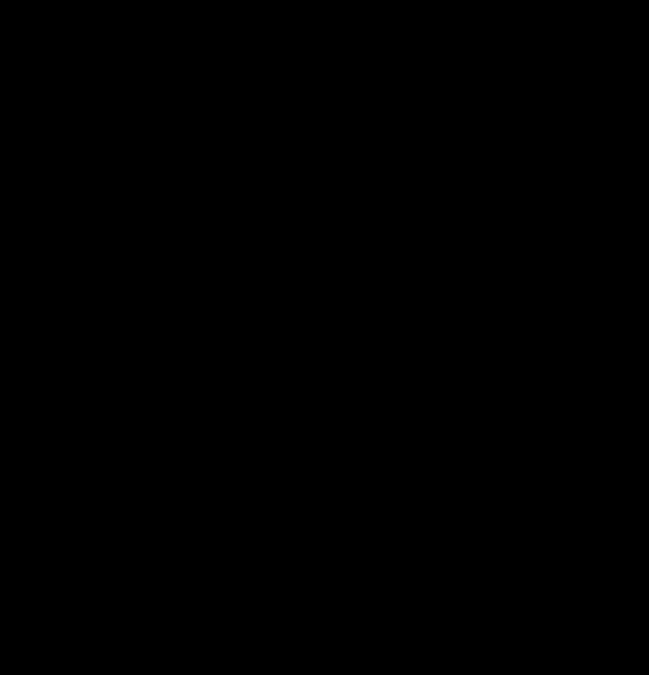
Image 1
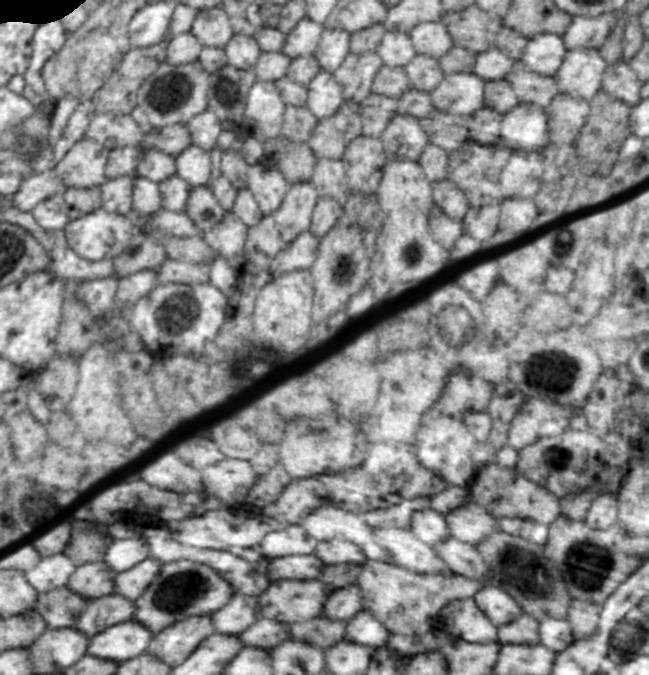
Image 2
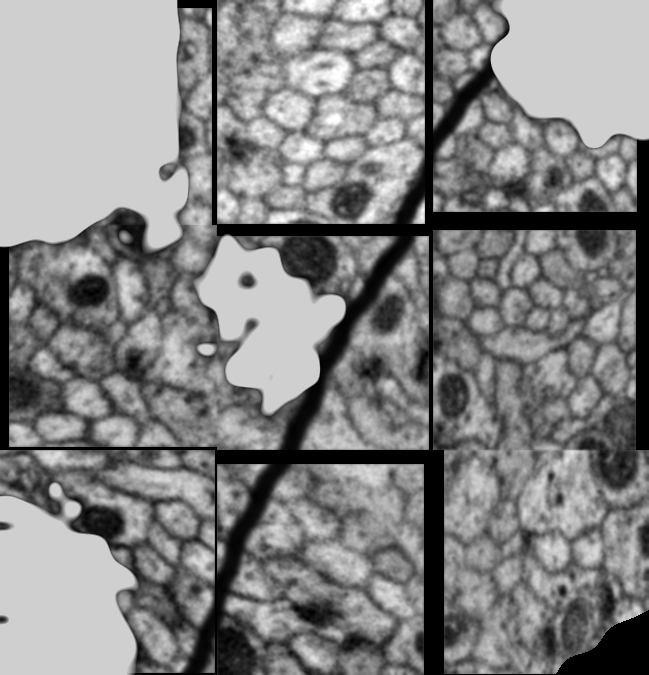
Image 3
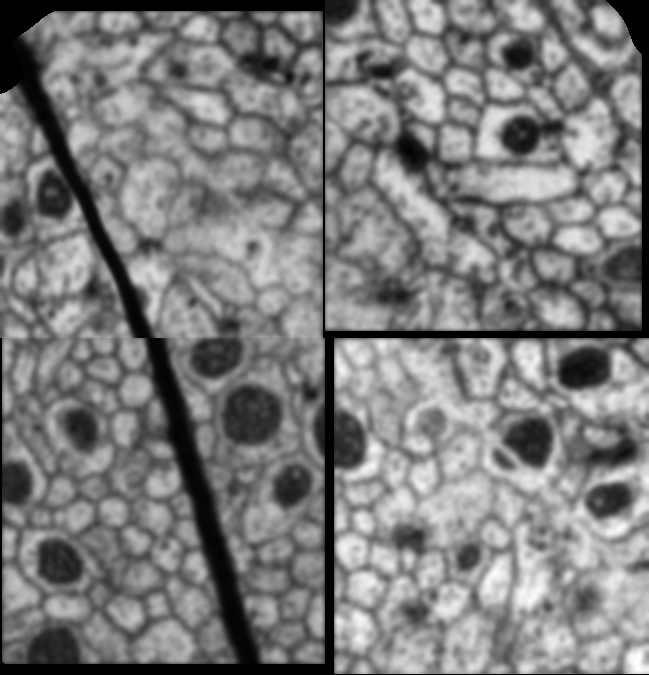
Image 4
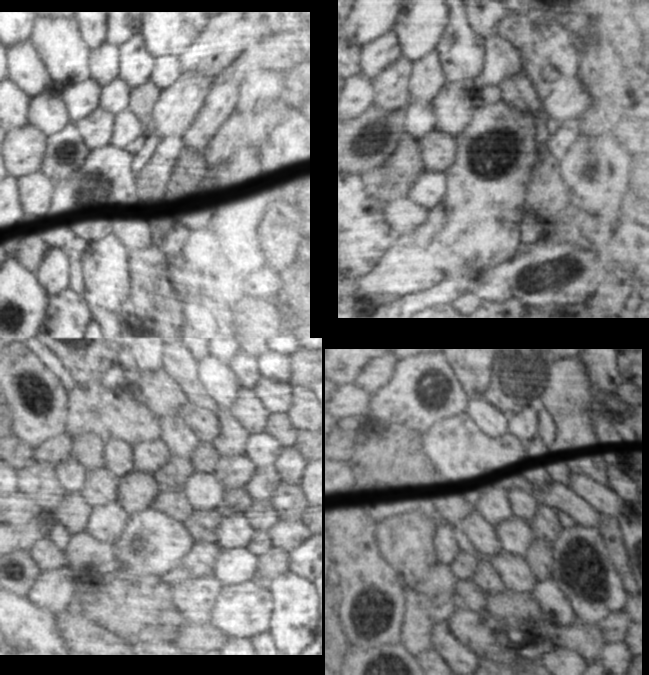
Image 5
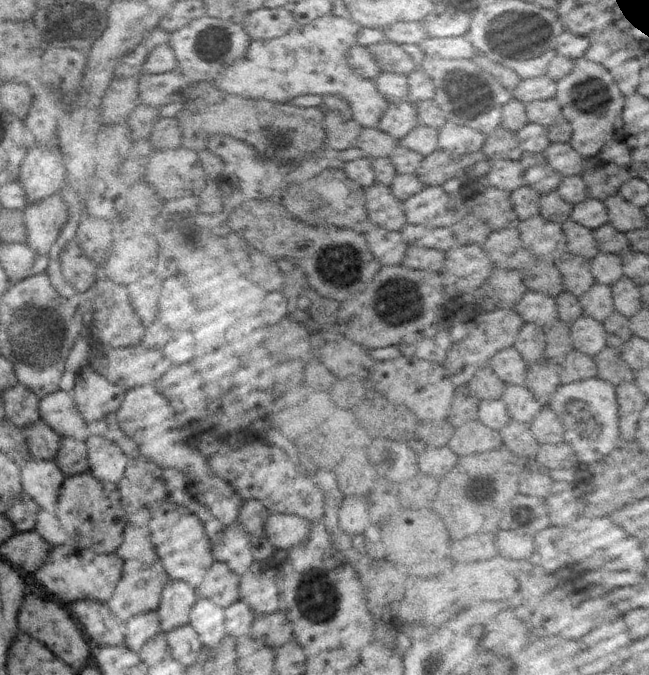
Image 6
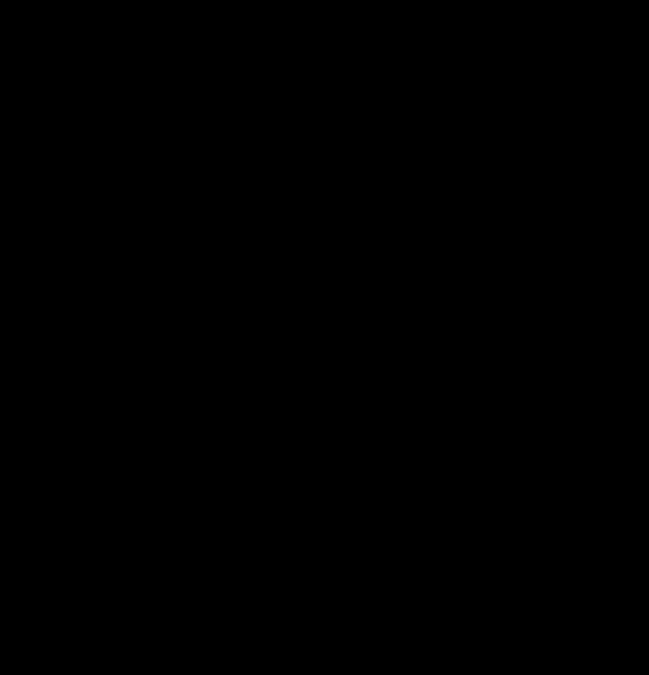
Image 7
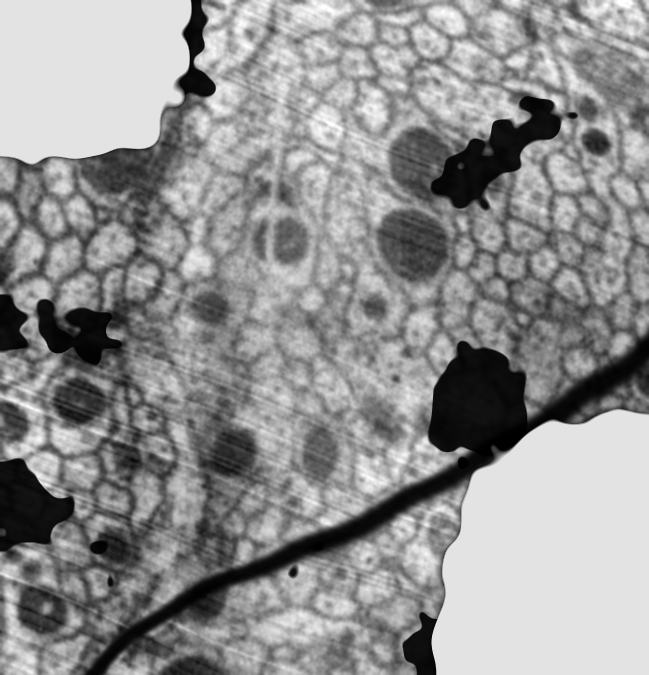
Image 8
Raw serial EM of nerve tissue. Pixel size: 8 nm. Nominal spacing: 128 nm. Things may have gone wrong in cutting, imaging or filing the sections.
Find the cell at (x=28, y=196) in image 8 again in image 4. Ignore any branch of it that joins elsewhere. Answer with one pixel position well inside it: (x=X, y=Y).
(x=466, y=49)

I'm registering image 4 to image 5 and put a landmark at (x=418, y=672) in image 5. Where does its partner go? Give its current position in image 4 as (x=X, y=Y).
(x=222, y=426)

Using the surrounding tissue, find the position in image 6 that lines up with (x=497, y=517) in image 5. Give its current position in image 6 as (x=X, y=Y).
(x=378, y=111)

